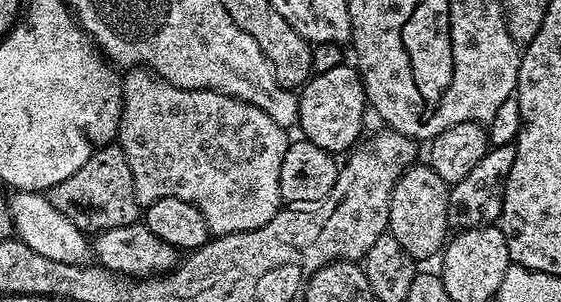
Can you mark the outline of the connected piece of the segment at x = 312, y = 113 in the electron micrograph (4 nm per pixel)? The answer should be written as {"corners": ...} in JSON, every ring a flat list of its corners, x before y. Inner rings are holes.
{"corners":[[343,65,328,69,328,73,314,75,306,80,298,95,298,127,301,134,312,145,320,145,320,149,331,153,349,152,363,138,362,122,366,119,366,111,368,115,366,93,362,89,361,74,353,66,350,67]]}

